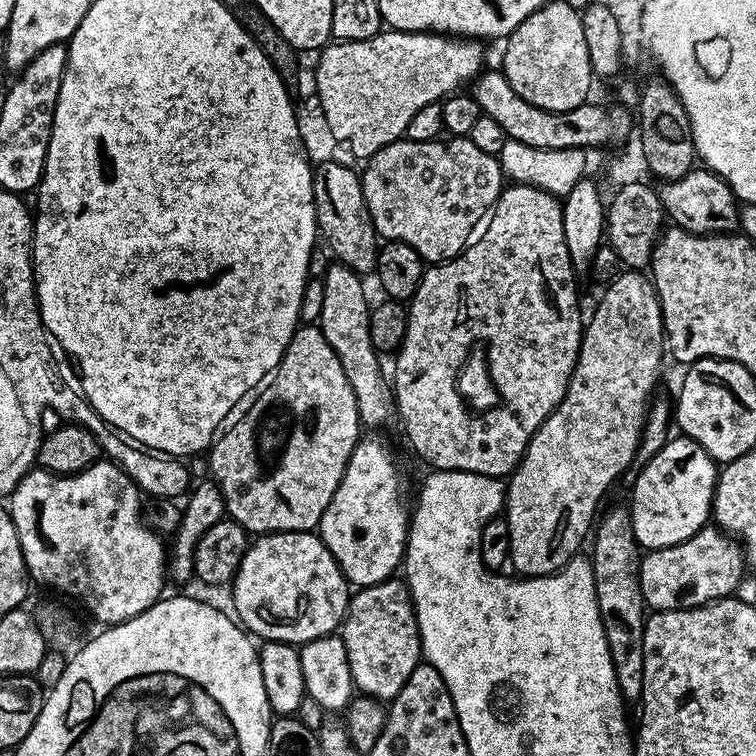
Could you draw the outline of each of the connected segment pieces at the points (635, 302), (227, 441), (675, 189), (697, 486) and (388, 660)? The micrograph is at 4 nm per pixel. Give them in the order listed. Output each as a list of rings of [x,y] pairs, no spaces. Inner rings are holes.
[[[624,270],[603,291],[604,297],[583,325],[580,353],[562,402],[542,422],[534,438],[530,438],[519,466],[506,484],[506,519],[510,526],[508,558],[511,571],[521,577],[549,576],[581,551],[580,543],[584,539],[585,543],[593,531],[598,516],[596,507],[604,491],[628,467],[633,467],[636,447],[650,411],[652,391],[660,376],[660,363],[664,356],[666,360],[664,319],[651,279],[639,271]]]
[[[316,326],[297,327],[271,384],[268,404],[261,408],[245,407],[244,417],[233,428],[225,427],[217,435],[206,456],[208,468],[212,471],[209,473],[222,490],[225,513],[248,534],[310,532],[319,529],[322,514],[326,506],[330,506],[338,482],[342,482],[352,451],[362,439],[358,402],[354,390],[350,390],[350,382],[346,382],[346,374],[342,374],[338,354],[330,350],[330,342],[326,342]]]
[[[703,166],[693,167],[682,178],[661,183],[657,192],[665,215],[677,228],[699,236],[732,234],[737,231],[741,205],[724,179]]]
[[[676,434],[669,439],[667,444],[661,446],[657,452],[652,455],[650,462],[643,465],[639,469],[640,477],[636,480],[636,485],[632,488],[632,504],[630,503],[630,511],[632,514],[632,529],[636,535],[636,542],[641,549],[653,550],[666,547],[672,547],[675,544],[681,544],[682,541],[691,538],[694,533],[699,532],[701,528],[709,523],[710,513],[712,510],[712,496],[716,493],[716,478],[718,475],[717,461],[710,458],[710,454],[706,454],[706,450],[702,450],[702,446],[698,446],[698,442],[694,442],[689,436]]]
[[[399,579],[383,580],[369,588],[353,591],[342,625],[353,685],[363,695],[373,696],[381,702],[391,702],[395,698],[422,660],[412,596],[408,593],[407,583]]]

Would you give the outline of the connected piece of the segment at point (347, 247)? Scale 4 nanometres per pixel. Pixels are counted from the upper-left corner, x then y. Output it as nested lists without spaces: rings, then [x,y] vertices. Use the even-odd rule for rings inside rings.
[[[324,160],[314,172],[312,193],[314,194],[314,210],[316,211],[316,227],[319,235],[328,243],[339,263],[345,264],[350,270],[361,274],[372,274],[376,271],[376,254],[378,237],[370,210],[366,206],[366,198],[360,185],[361,173],[347,168],[340,160]]]

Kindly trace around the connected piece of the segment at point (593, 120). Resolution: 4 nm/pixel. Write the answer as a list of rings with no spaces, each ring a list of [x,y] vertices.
[[[481,71],[471,85],[470,94],[478,102],[483,115],[494,118],[502,130],[506,130],[509,140],[517,140],[526,146],[534,146],[538,150],[566,150],[567,148],[596,148],[603,149],[604,144],[623,145],[634,127],[634,116],[620,104],[612,104],[603,108],[600,104],[585,102],[574,110],[551,112],[542,110],[526,98],[522,98],[510,86],[503,71]]]

